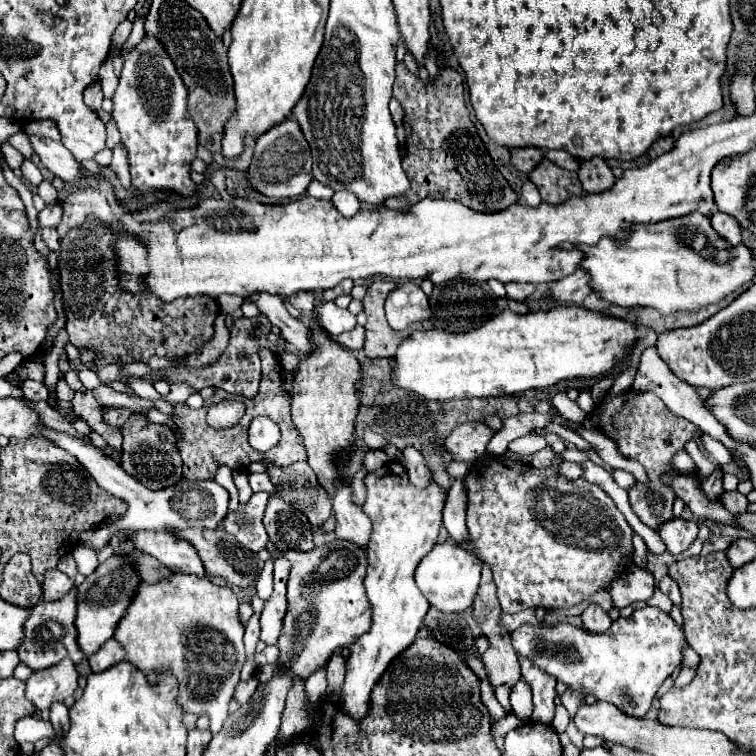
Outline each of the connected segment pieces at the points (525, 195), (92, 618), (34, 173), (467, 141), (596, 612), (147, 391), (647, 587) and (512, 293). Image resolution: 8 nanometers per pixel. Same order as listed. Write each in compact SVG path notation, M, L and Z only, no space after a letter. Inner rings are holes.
M529 180L523 184L521 198L525 200L525 204L527 204L527 206L539 206L539 204L541 204L541 196L539 196L537 188L535 188L535 186L533 186Z
M113 554L109 556L105 562L101 562L97 566L97 570L93 574L89 574L83 584L77 588L79 596L77 596L77 632L79 632L79 646L83 650L83 654L89 658L91 654L95 654L109 638L113 638L117 622L123 618L123 614L127 612L137 588L141 584L141 576L137 574L133 560L127 554Z
M23 160L23 164L21 164L21 172L23 172L25 180L27 180L29 184L33 184L33 186L39 186L39 182L43 180L43 176L39 174L37 166L35 166L31 160Z
M397 62L393 96L405 110L403 126L407 132L407 156L403 158L403 170L407 172L411 188L399 198L389 198L385 202L387 208L407 210L401 206L413 206L423 198L449 198L459 200L477 212L501 212L517 202L517 194L493 166L493 160L469 118L463 82L455 70L445 68L435 82L423 84L403 62Z
M591 604L583 614L581 614L581 620L583 620L583 630L587 632L595 632L595 634L601 634L601 632L607 632L609 626L611 626L611 618L605 610L601 610L599 606Z
M129 376L129 378L125 378L125 382L127 382L127 386L129 386L139 398L149 398L149 400L153 400L153 398L161 398L161 396L157 394L157 390L153 388L153 384L149 384L149 382L141 380L141 378L133 378L133 376Z
M633 566L629 574L609 584L609 594L613 600L613 608L617 610L639 600L649 600L653 596L653 576L651 572L639 566Z
M509 282L509 284L505 284L505 290L507 290L507 296L509 296L511 300L523 302L523 300L527 300L527 298L533 294L535 284L517 284L517 282Z

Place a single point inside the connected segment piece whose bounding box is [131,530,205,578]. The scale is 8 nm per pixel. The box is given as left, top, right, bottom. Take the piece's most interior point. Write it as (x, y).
(178, 555)

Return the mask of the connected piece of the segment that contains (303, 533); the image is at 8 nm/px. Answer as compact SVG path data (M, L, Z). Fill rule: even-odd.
M277 496L269 498L263 524L277 552L309 552L313 548L313 534L307 516Z

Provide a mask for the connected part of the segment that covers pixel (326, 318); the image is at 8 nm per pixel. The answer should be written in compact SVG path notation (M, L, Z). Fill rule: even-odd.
M321 302L315 308L315 316L331 336L339 336L341 332L349 332L357 326L355 316L349 310L339 308L335 302Z

